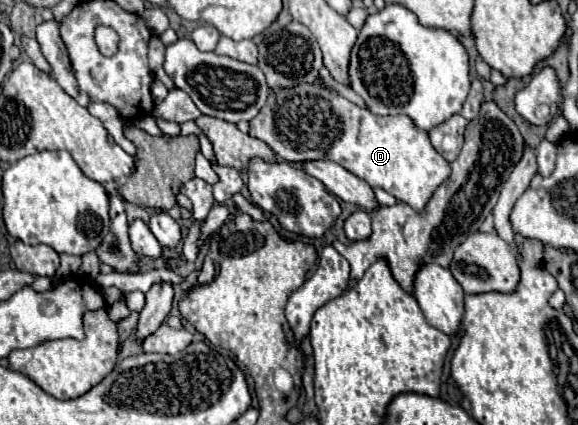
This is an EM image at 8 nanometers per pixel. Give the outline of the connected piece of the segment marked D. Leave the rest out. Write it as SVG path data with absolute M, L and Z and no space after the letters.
M315 81L313 85L297 85L297 89L277 89L271 91L269 101L261 109L261 113L251 121L251 137L257 137L265 141L283 161L301 163L309 159L325 159L335 161L359 179L367 181L371 187L381 187L389 195L393 195L397 201L409 203L415 211L421 211L433 191L449 177L451 167L449 161L445 161L435 147L429 141L429 135L419 129L411 117L407 115L395 115L395 117L381 117L367 109L357 107L355 103L347 101L345 97L335 95L333 91L327 91Z

